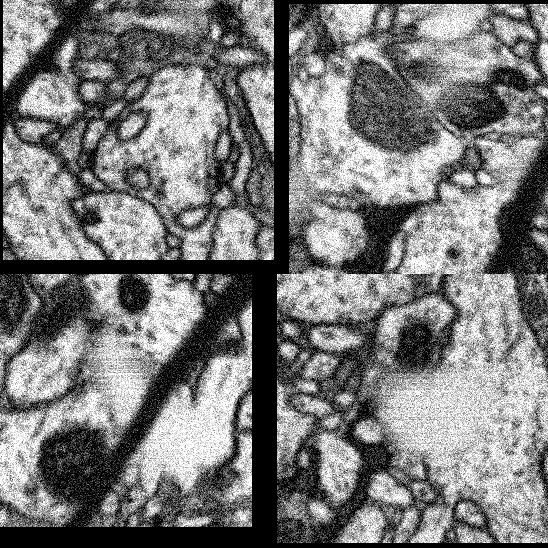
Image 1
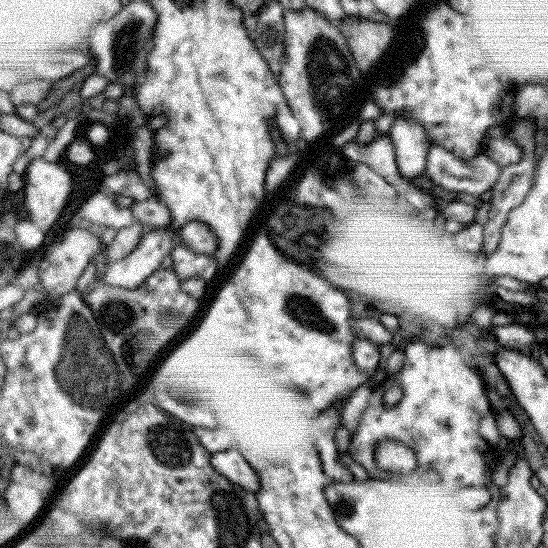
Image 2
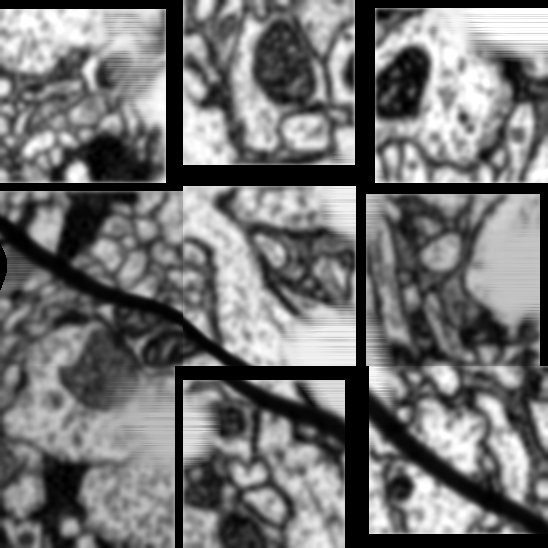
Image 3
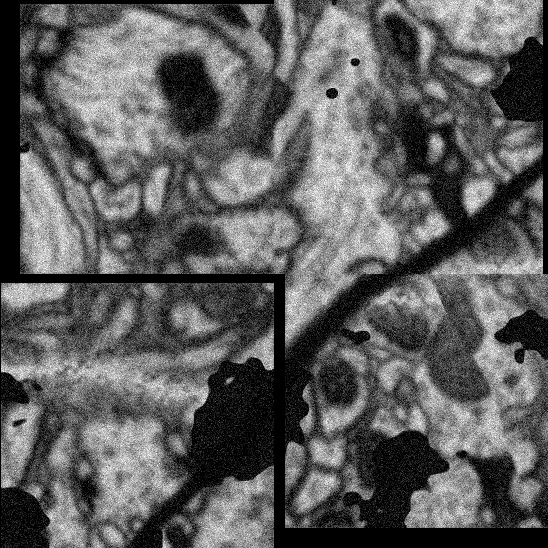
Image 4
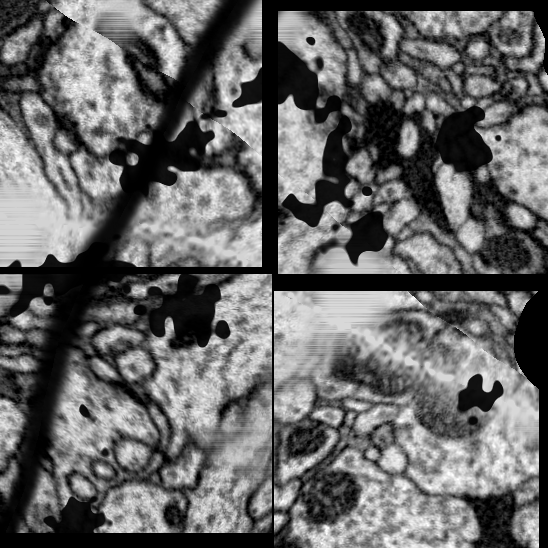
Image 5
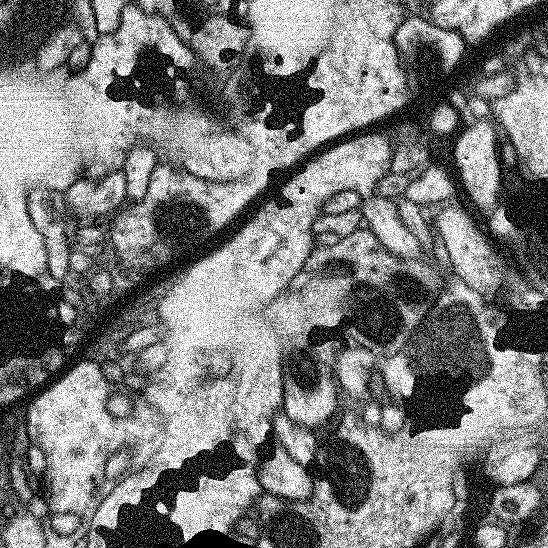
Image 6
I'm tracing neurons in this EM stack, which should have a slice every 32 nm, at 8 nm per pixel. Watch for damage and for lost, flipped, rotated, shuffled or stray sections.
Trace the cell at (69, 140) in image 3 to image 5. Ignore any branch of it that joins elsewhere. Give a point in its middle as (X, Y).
(415, 106)

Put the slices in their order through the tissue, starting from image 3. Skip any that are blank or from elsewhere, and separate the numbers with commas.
3, 5, 4, 2, 6, 1

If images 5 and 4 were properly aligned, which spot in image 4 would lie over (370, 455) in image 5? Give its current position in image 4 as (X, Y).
(398, 416)

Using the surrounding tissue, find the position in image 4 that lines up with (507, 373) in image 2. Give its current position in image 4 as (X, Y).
(41, 416)

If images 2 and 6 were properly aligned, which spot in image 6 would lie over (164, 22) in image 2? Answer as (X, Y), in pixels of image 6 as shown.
(385, 46)

